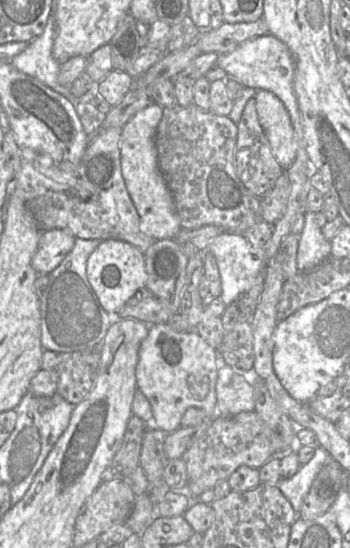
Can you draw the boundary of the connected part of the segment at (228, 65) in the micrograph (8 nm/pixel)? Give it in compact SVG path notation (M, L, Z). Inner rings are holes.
M268 33L245 41L230 53L219 54L217 67L223 69L229 77L235 79L244 87L267 90L282 101L289 113L293 129L298 138L295 161L301 162L301 165L304 166L304 172L307 174L307 181L305 183L305 197L307 197L312 188L308 178L309 157L303 144L301 113L293 88L295 61L287 45L274 35Z

